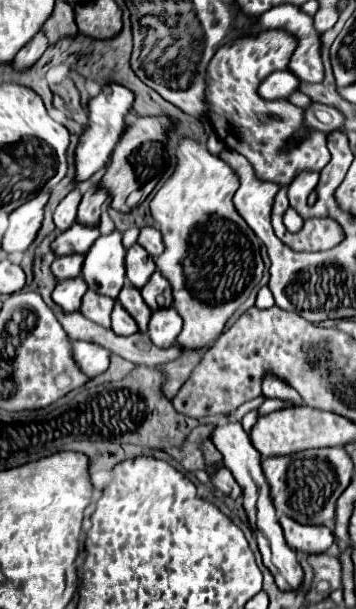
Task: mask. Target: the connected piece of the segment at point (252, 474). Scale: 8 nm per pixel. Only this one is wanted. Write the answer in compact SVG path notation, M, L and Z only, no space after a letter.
M227 422L225 426L215 428L213 444L223 454L225 466L231 470L233 478L237 480L237 484L243 490L243 508L247 512L249 526L255 532L259 552L263 556L263 564L271 570L271 574L275 576L275 582L281 590L299 588L301 578L303 578L303 570L297 562L297 554L285 542L283 528L279 524L279 518L277 518L277 512L275 512L275 506L273 506L271 494L269 494L269 484L267 484L267 478L263 476L263 470L261 470L261 454L255 450L255 446L251 444L247 432L241 428L239 422Z

